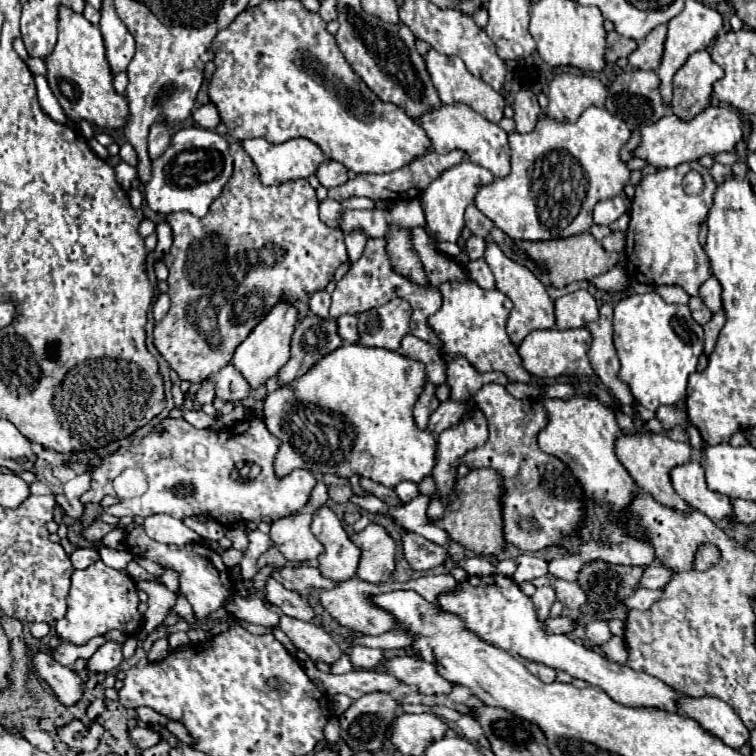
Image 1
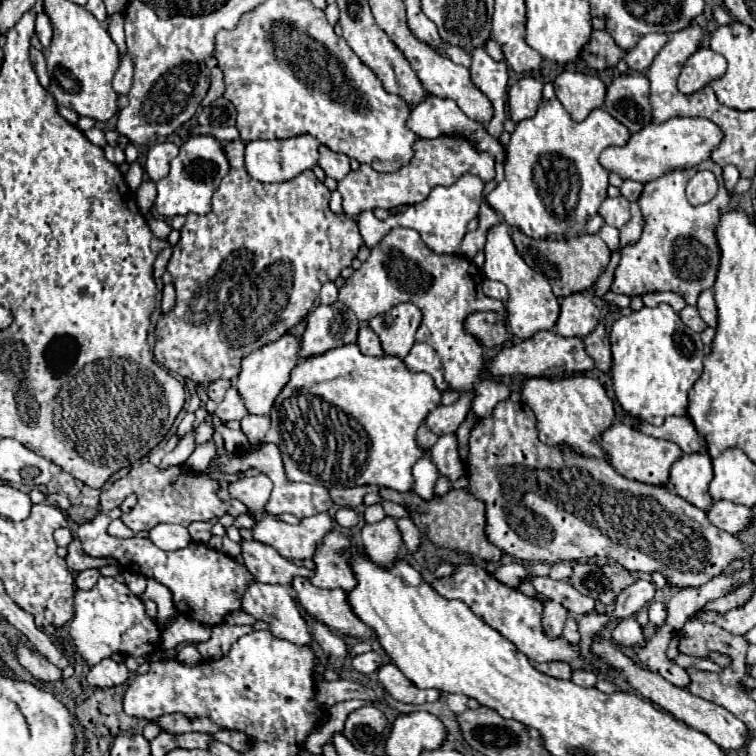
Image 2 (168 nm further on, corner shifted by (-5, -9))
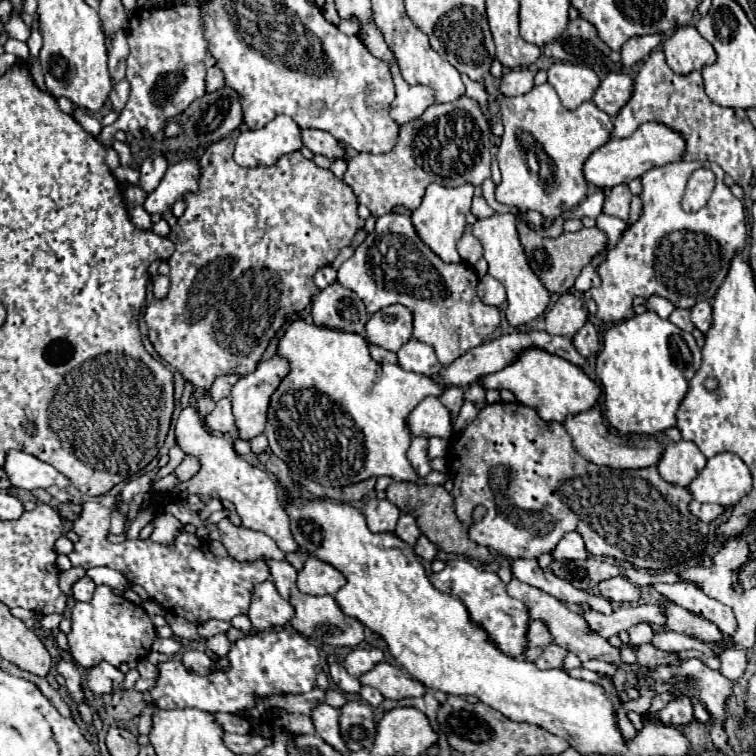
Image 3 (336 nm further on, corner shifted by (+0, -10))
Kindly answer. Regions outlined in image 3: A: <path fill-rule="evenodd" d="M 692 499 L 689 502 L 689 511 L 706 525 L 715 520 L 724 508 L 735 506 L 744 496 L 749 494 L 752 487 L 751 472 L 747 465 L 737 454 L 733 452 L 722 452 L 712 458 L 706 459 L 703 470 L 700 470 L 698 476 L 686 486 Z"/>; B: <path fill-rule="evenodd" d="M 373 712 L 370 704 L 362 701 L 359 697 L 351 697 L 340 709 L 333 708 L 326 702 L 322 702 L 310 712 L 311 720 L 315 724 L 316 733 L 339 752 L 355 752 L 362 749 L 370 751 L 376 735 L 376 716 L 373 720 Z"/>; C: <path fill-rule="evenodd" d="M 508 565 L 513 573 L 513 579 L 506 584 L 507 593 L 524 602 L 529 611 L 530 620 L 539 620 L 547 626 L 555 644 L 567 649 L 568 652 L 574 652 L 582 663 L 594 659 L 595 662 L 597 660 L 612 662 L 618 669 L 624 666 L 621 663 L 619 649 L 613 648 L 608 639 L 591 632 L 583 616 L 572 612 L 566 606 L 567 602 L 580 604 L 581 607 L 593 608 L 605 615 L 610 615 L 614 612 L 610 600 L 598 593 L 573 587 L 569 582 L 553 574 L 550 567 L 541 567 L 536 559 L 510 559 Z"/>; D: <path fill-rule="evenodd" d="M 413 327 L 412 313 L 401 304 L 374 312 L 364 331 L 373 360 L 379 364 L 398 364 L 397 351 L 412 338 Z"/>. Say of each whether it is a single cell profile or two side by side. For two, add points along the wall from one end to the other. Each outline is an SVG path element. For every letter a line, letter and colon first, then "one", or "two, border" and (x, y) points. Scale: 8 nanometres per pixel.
A: two, border (692, 499), (701, 502), (718, 503), (723, 509)
B: two, border (340, 709), (338, 716), (339, 735), (348, 751)
C: two, border (513, 577), (539, 587), (565, 603)
D: two, border (370, 345), (379, 345), (396, 353)

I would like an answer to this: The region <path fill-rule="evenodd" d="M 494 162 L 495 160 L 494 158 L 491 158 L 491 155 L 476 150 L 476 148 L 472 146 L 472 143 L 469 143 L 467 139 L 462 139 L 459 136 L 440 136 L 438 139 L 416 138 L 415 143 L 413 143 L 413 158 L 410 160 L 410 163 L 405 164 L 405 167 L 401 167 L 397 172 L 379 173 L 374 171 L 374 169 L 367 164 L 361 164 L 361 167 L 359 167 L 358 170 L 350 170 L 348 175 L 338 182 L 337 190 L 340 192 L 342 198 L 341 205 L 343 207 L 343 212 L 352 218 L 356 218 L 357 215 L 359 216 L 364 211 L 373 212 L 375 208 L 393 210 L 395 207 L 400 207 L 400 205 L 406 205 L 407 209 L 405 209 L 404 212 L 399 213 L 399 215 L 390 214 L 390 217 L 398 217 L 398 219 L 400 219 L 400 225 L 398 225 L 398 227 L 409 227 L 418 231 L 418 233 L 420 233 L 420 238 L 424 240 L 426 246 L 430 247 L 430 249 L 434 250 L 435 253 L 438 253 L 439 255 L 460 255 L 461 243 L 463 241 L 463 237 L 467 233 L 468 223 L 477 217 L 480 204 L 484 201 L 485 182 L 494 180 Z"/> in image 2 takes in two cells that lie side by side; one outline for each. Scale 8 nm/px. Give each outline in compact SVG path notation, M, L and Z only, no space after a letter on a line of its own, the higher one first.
M440 136L438 139L416 138L413 143L413 158L397 172L379 173L367 164L361 164L358 170L338 182L337 190L342 198L343 212L356 218L364 211L373 212L375 208L393 210L400 205L416 205L432 192L434 187L449 186L463 175L472 174L482 181L494 180L494 158L476 150L467 139L459 136Z
M472 174L463 175L452 185L434 187L424 201L416 205L409 205L404 212L399 213L399 215L390 214L390 217L398 217L400 219L398 227L409 227L418 231L426 246L434 250L435 253L439 255L460 255L461 243L467 233L468 223L477 217L480 204L484 201L484 189L485 182L480 177Z

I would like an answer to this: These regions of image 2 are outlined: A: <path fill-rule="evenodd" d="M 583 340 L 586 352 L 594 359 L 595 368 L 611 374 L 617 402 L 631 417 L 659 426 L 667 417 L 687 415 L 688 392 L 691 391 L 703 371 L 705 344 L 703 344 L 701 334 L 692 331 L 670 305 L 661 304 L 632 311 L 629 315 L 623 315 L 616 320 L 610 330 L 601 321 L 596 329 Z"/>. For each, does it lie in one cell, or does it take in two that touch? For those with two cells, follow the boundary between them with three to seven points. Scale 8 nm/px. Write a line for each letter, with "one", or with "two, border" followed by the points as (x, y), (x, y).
A: two, border (609, 330), (608, 338), (612, 360), (611, 373)

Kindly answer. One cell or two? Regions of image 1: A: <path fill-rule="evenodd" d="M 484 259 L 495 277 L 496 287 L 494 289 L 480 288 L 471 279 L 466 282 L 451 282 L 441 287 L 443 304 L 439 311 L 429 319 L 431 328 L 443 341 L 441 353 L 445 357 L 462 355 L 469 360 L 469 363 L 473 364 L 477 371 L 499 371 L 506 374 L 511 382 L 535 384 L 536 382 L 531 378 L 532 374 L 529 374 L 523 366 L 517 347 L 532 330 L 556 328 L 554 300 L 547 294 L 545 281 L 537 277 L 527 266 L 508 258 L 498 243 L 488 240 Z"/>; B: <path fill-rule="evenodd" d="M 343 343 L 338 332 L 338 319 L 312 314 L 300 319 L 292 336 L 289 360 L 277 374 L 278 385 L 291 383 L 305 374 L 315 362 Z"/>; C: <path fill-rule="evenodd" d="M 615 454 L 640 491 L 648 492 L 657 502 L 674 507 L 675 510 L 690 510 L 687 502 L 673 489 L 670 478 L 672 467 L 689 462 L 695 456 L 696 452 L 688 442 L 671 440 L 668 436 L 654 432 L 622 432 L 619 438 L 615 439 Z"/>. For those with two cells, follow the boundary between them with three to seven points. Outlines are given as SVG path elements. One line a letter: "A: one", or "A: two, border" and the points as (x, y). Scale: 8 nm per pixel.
A: two, border (496, 286), (508, 297), (512, 304), (506, 317), (505, 329), (508, 338), (516, 347)
B: one
C: one

